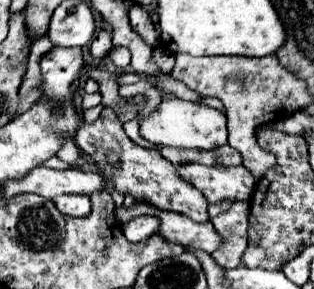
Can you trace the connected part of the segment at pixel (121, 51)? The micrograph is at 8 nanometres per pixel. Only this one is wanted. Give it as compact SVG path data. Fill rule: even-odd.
M116 47L116 49L110 53L110 59L112 59L112 63L114 63L118 69L128 69L128 65L130 65L130 51L124 49L124 47Z

